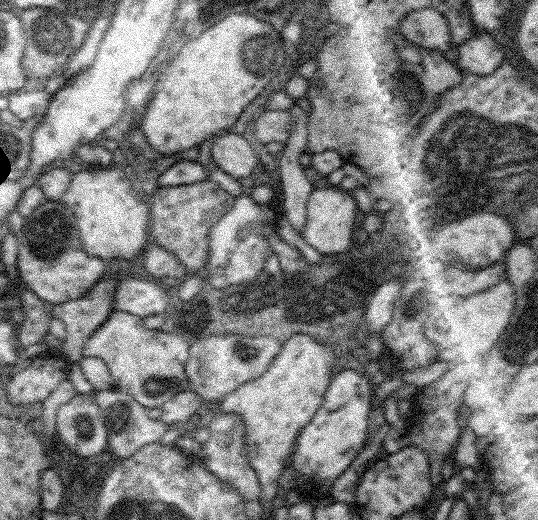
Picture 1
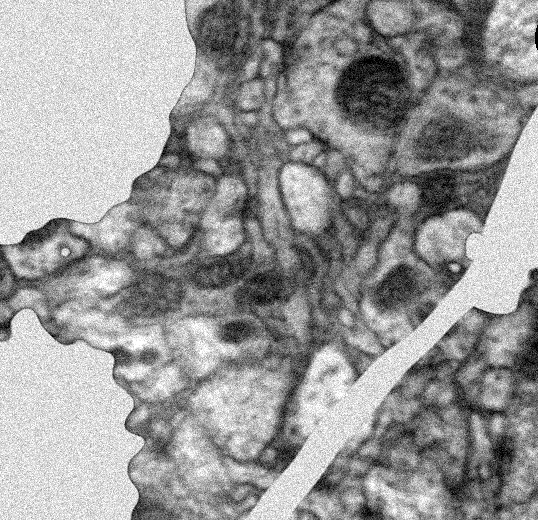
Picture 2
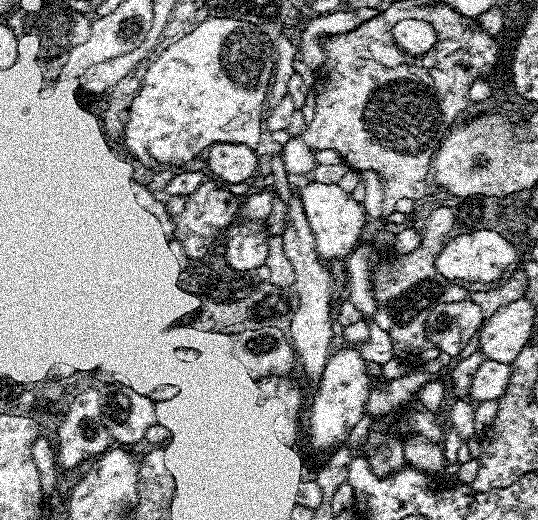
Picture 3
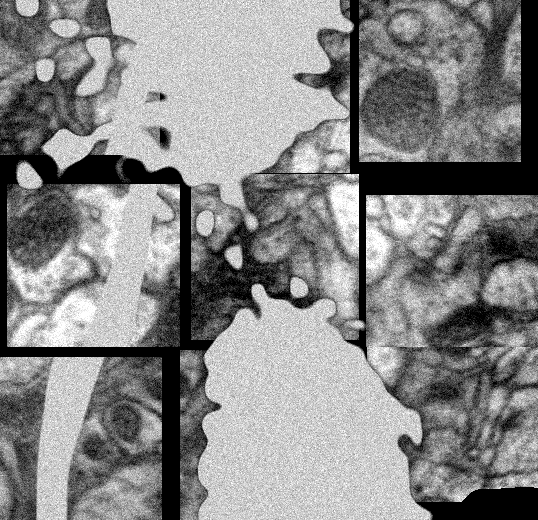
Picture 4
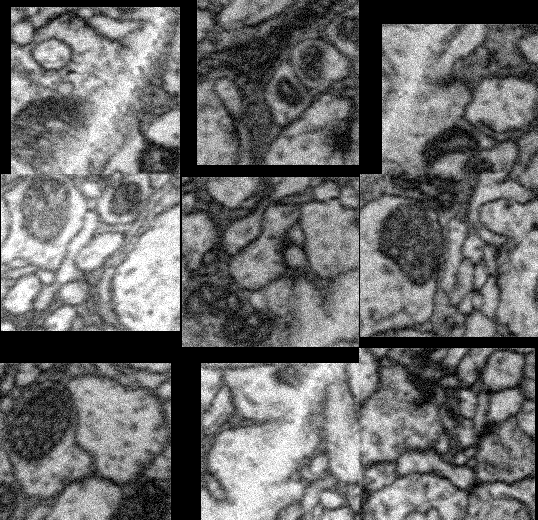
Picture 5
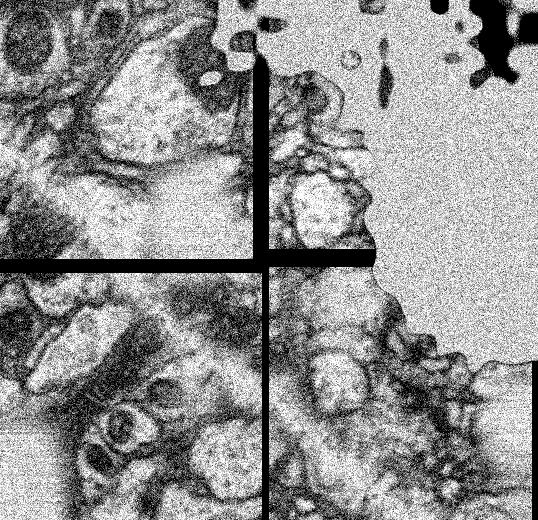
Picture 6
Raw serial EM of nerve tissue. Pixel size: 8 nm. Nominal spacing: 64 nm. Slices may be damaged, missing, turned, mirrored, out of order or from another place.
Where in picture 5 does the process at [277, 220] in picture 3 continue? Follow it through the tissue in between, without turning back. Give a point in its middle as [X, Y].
[294, 255]

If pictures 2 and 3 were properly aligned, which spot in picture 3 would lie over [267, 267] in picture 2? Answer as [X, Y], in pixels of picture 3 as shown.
[288, 282]

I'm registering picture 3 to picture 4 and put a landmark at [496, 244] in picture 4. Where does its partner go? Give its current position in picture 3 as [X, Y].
[462, 218]

